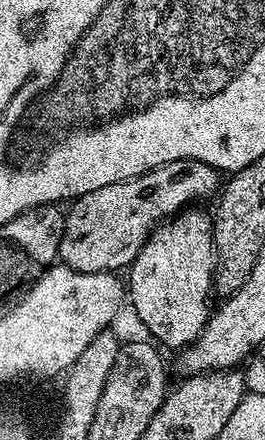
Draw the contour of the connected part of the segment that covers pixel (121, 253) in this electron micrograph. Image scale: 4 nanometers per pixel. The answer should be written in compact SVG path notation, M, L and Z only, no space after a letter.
M170 161L128 181L118 181L109 187L97 187L97 191L89 191L84 197L77 197L70 202L63 218L58 260L73 271L82 273L115 273L126 270L133 259L137 259L137 251L141 251L156 225L163 224L168 217L174 217L196 203L203 203L206 197L214 198L220 189L220 170L200 161Z

